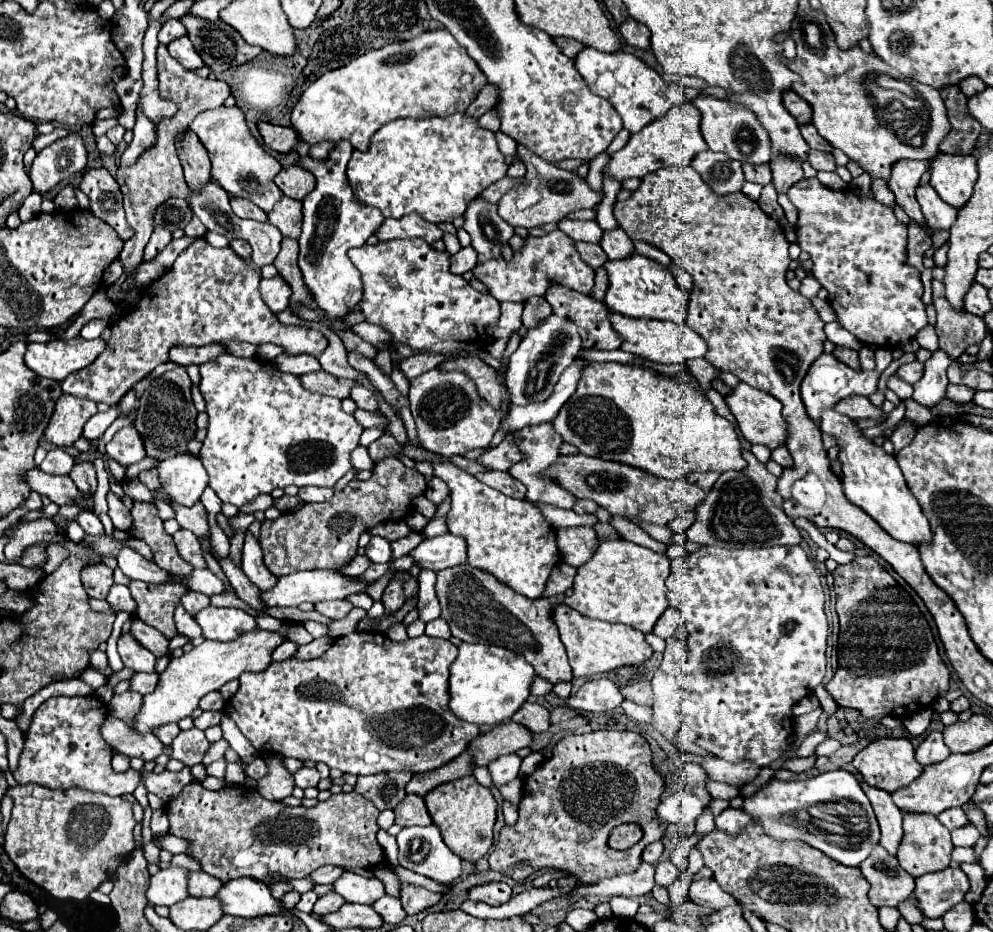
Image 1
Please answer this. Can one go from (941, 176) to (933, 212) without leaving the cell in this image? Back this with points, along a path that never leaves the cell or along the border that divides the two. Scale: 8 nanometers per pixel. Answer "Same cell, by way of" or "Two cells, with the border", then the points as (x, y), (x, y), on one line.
Two cells, with the border (930, 183), (931, 187), (934, 187), (934, 190), (938, 192), (940, 198), (946, 204), (950, 204), (951, 207), (958, 209)

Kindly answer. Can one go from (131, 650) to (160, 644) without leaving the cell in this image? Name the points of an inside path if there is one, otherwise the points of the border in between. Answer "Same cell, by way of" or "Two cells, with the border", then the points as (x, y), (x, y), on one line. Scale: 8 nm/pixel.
Two cells, with the border (130, 632), (157, 659)

